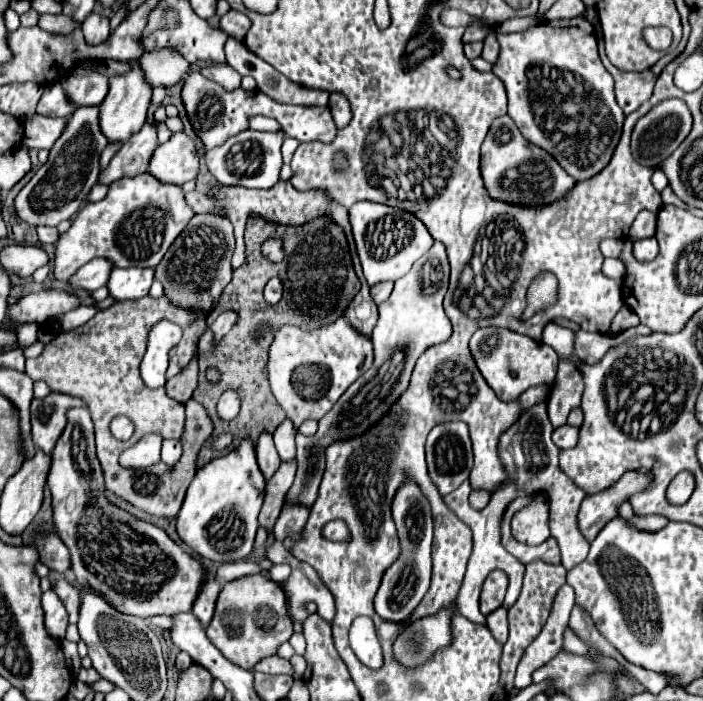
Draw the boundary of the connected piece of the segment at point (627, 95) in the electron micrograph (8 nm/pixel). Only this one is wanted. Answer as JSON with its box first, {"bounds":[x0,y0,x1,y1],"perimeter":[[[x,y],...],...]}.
{"bounds":[597,28,687,114],"perimeter":[[[599,28],[597,38],[599,38],[599,56],[601,56],[601,60],[603,60],[603,66],[605,66],[605,68],[611,72],[611,76],[615,78],[617,104],[625,110],[625,114],[635,112],[643,102],[647,102],[647,100],[651,98],[659,74],[663,72],[663,68],[665,68],[671,60],[675,60],[675,58],[683,52],[683,48],[685,48],[685,44],[687,44],[687,38],[683,36],[681,44],[679,44],[671,54],[665,54],[653,68],[643,70],[643,72],[639,74],[639,72],[621,72],[621,70],[617,70],[617,68],[609,62],[609,58],[605,56],[605,40],[603,40],[601,28]]]}

